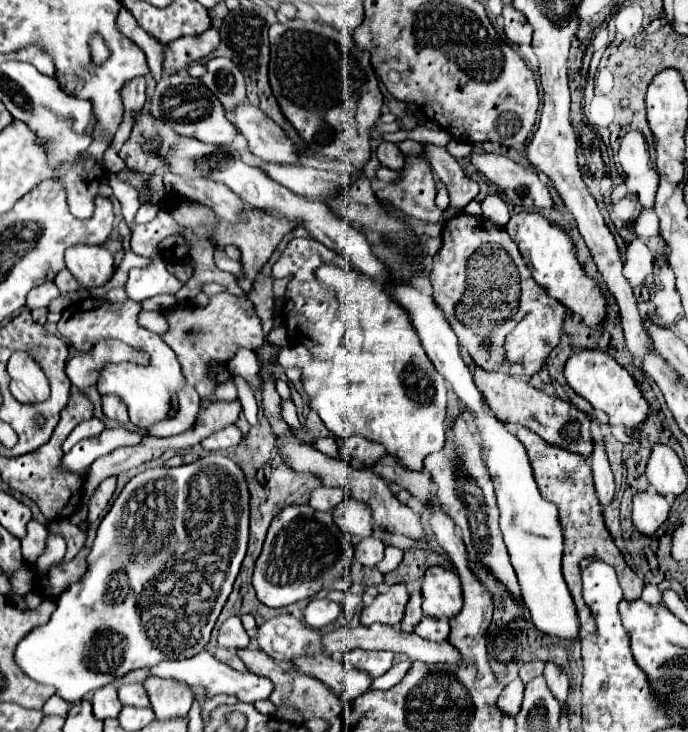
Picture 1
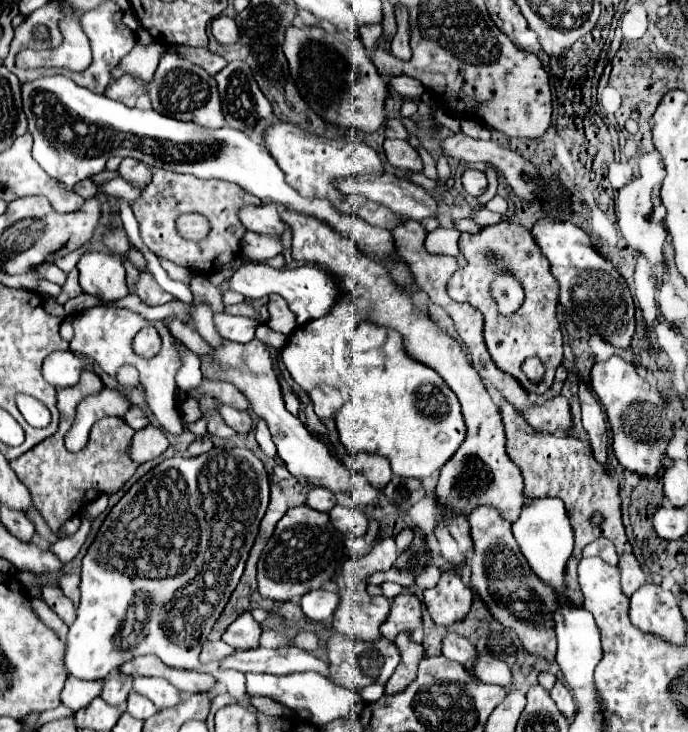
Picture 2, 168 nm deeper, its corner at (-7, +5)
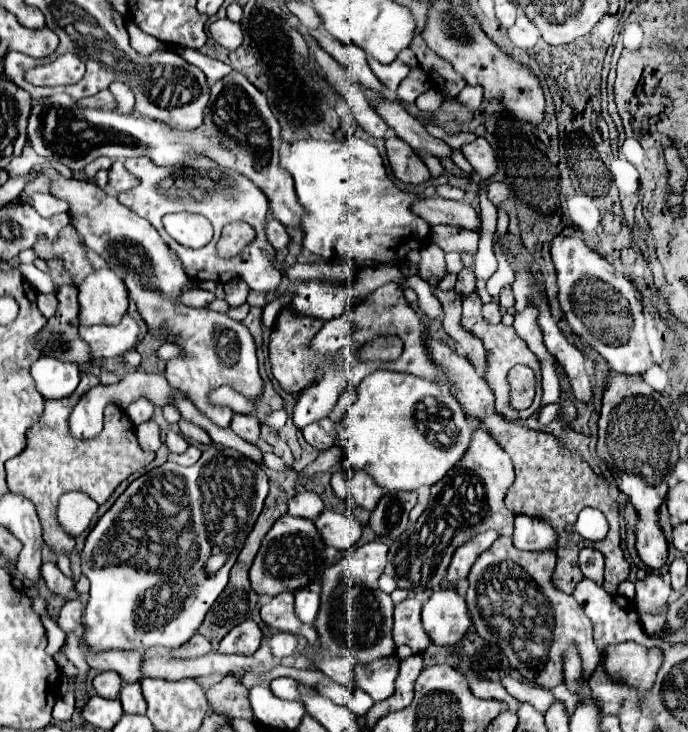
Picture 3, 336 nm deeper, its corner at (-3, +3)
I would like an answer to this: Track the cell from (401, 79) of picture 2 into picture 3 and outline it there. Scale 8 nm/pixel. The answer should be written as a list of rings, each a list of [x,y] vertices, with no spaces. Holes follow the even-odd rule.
[[[367,57],[367,63],[371,67],[371,71],[375,73],[375,77],[389,89],[389,91],[397,91],[397,87],[401,85],[401,81],[409,75],[409,67],[401,61],[393,61],[393,63],[377,63],[375,59]]]

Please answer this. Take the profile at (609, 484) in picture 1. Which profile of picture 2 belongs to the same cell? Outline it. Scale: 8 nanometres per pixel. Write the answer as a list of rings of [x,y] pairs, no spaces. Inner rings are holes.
[[[579,377],[579,401],[583,407],[583,427],[589,433],[589,441],[593,445],[593,455],[597,461],[607,465],[607,425],[605,425],[605,415],[599,405],[599,401],[591,395],[587,389],[585,381]]]

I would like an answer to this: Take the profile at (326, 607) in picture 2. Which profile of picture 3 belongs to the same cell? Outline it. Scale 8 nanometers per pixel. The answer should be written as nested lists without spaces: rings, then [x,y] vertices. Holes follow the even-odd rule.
[[[299,589],[295,593],[295,613],[303,623],[315,623],[317,611],[319,611],[321,595],[313,593],[309,589]]]

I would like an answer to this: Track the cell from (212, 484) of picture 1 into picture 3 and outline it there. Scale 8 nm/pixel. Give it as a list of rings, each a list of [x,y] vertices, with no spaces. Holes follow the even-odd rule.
[[[227,447],[205,449],[201,459],[191,467],[167,461],[135,479],[97,521],[85,541],[81,571],[91,581],[91,591],[79,643],[91,653],[113,649],[145,651],[151,647],[177,649],[185,645],[197,633],[203,617],[227,585],[229,571],[263,509],[267,491],[265,471],[249,457],[243,457],[243,453]],[[211,555],[221,555],[225,563],[219,569],[209,569]]]

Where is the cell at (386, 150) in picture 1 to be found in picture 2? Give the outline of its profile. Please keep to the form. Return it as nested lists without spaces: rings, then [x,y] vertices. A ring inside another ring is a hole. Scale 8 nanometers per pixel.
[[[385,139],[383,143],[385,153],[387,153],[387,161],[397,167],[397,169],[405,169],[405,171],[423,171],[423,161],[419,157],[419,153],[403,139]]]

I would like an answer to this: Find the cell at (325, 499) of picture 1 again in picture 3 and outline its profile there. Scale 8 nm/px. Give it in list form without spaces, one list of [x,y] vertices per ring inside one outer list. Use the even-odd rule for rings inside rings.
[[[303,491],[303,493],[297,493],[291,501],[289,501],[289,515],[295,515],[295,517],[305,517],[305,519],[315,519],[319,517],[319,513],[325,509],[321,497],[313,491]]]

